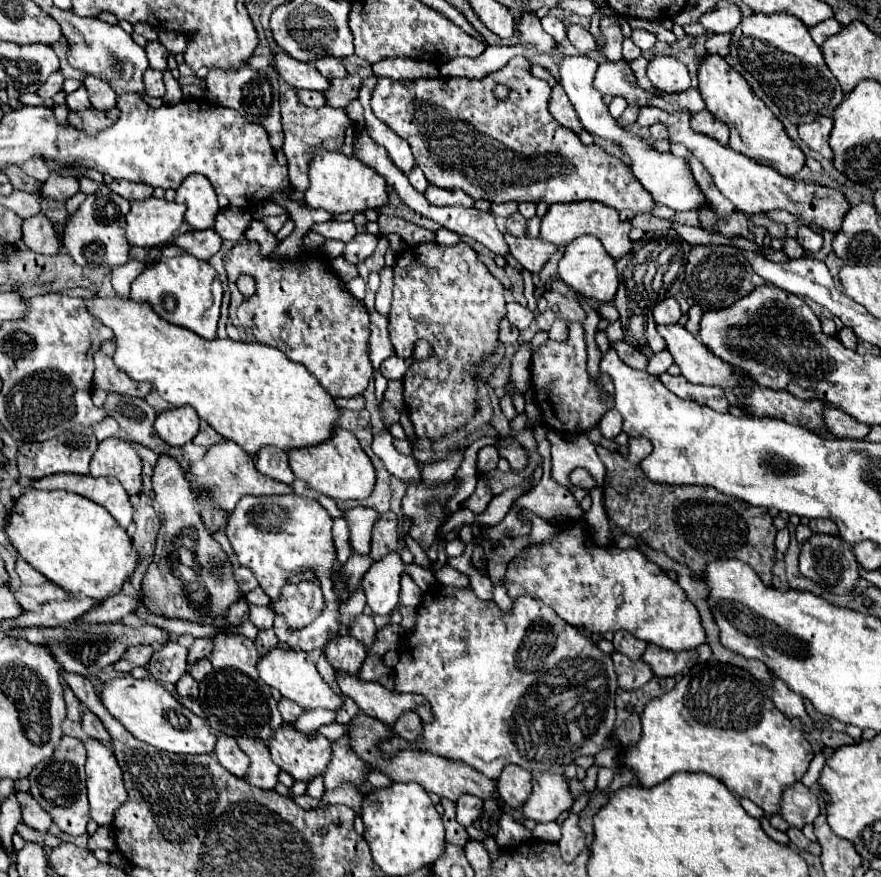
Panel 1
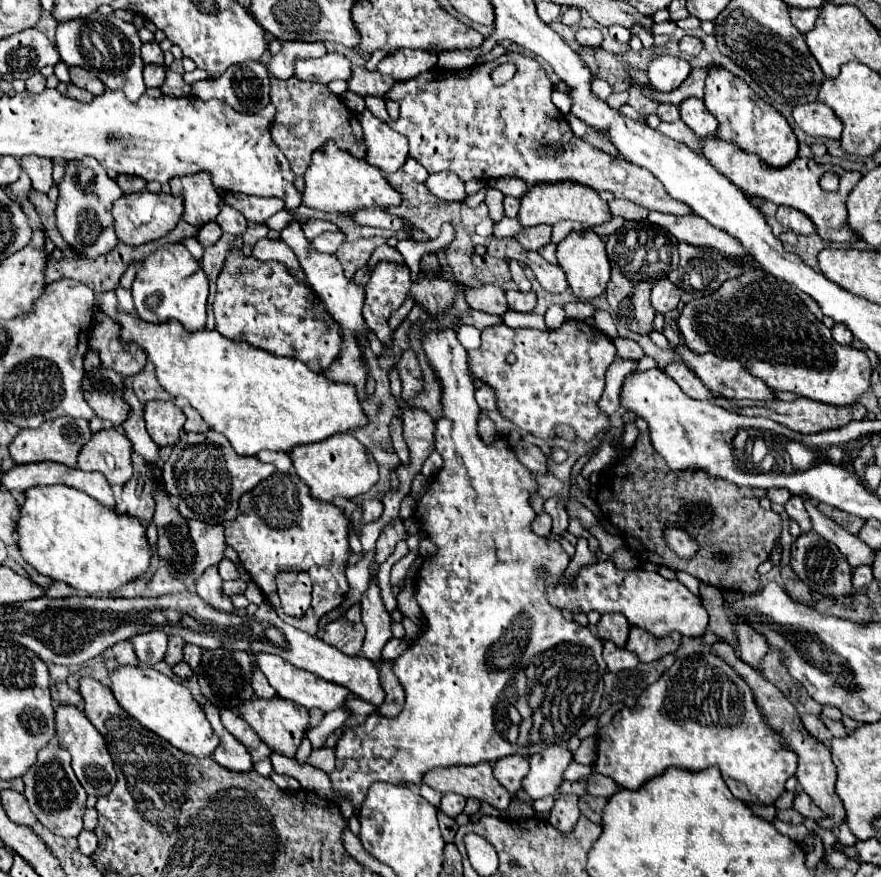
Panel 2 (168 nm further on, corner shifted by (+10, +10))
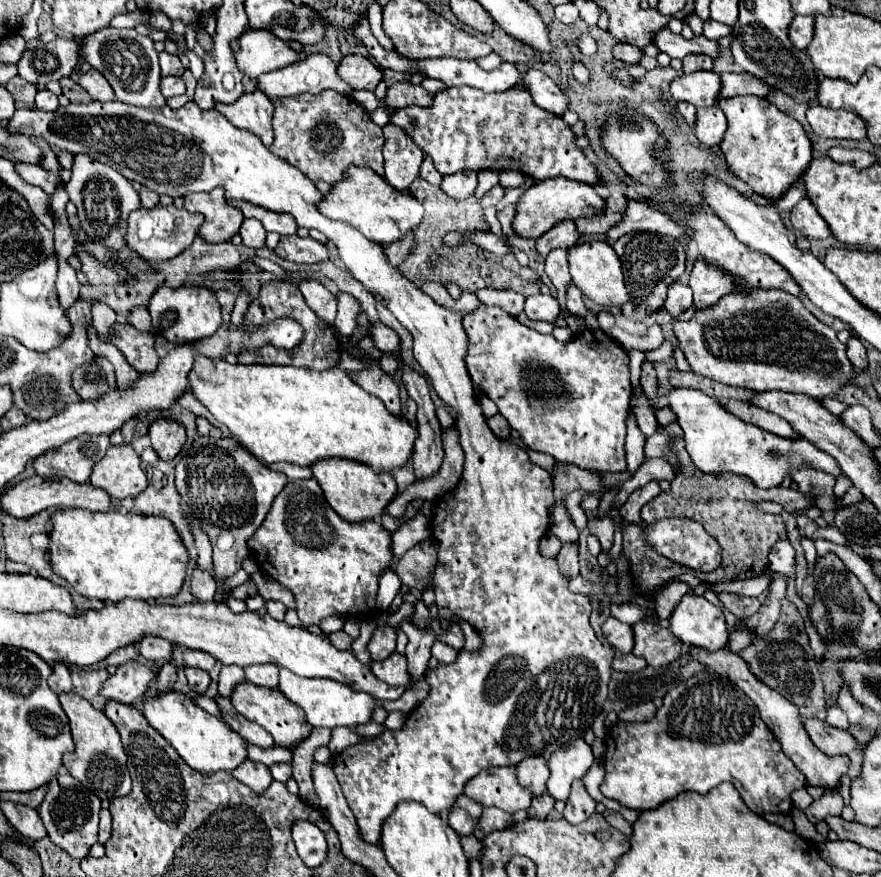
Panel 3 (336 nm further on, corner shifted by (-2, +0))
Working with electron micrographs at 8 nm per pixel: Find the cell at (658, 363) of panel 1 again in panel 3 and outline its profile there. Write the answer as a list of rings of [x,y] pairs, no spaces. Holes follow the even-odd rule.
[[[664,341],[660,348],[656,348],[654,352],[648,352],[644,354],[644,362],[660,362],[660,360],[666,360],[674,352],[674,347],[668,341]]]

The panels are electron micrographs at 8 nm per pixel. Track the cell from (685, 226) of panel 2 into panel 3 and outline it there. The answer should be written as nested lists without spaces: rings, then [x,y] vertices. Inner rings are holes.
[[[628,198],[626,210],[624,210],[624,218],[620,220],[618,226],[612,226],[606,232],[606,238],[610,242],[618,240],[620,236],[628,234],[628,232],[656,232],[656,234],[664,234],[664,236],[672,236],[672,238],[680,238],[684,234],[684,230],[672,222],[666,214],[652,210],[648,206],[644,206],[642,202],[636,202],[632,198]]]

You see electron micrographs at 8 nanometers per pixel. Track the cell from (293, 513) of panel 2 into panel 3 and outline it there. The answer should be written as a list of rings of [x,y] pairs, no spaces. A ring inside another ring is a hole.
[[[316,478],[288,482],[284,490],[276,496],[272,510],[268,512],[268,518],[256,530],[248,546],[252,546],[258,564],[268,576],[284,584],[288,590],[292,590],[296,604],[298,604],[296,612],[300,620],[304,622],[304,626],[320,624],[322,618],[334,616],[334,614],[354,616],[364,610],[374,610],[378,578],[394,562],[394,554],[390,550],[392,534],[376,520],[366,520],[366,522],[356,522],[356,524],[342,520],[324,500],[324,492],[320,484],[316,482]]]

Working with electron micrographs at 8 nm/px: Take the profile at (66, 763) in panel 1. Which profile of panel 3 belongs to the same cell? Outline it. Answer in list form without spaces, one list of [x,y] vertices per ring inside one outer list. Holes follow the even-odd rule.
[[[58,774],[48,784],[48,796],[38,808],[38,814],[46,826],[48,838],[62,848],[70,858],[84,858],[88,850],[98,842],[98,814],[100,814],[100,798],[88,792],[76,778],[70,774]]]

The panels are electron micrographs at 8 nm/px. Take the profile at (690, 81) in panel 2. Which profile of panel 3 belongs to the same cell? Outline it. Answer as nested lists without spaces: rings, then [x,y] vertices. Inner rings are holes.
[[[724,72],[722,82],[724,82],[724,90],[720,90],[720,98],[732,98],[742,94],[754,94],[766,98],[772,92],[772,88],[766,82],[758,80],[748,72]]]

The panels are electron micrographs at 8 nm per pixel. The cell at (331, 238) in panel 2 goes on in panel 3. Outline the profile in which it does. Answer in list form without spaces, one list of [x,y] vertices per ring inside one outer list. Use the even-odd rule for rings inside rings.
[[[282,236],[278,246],[274,248],[276,256],[296,262],[296,264],[316,264],[320,260],[328,258],[328,250],[324,244],[312,240],[312,238],[300,238],[300,236]]]

